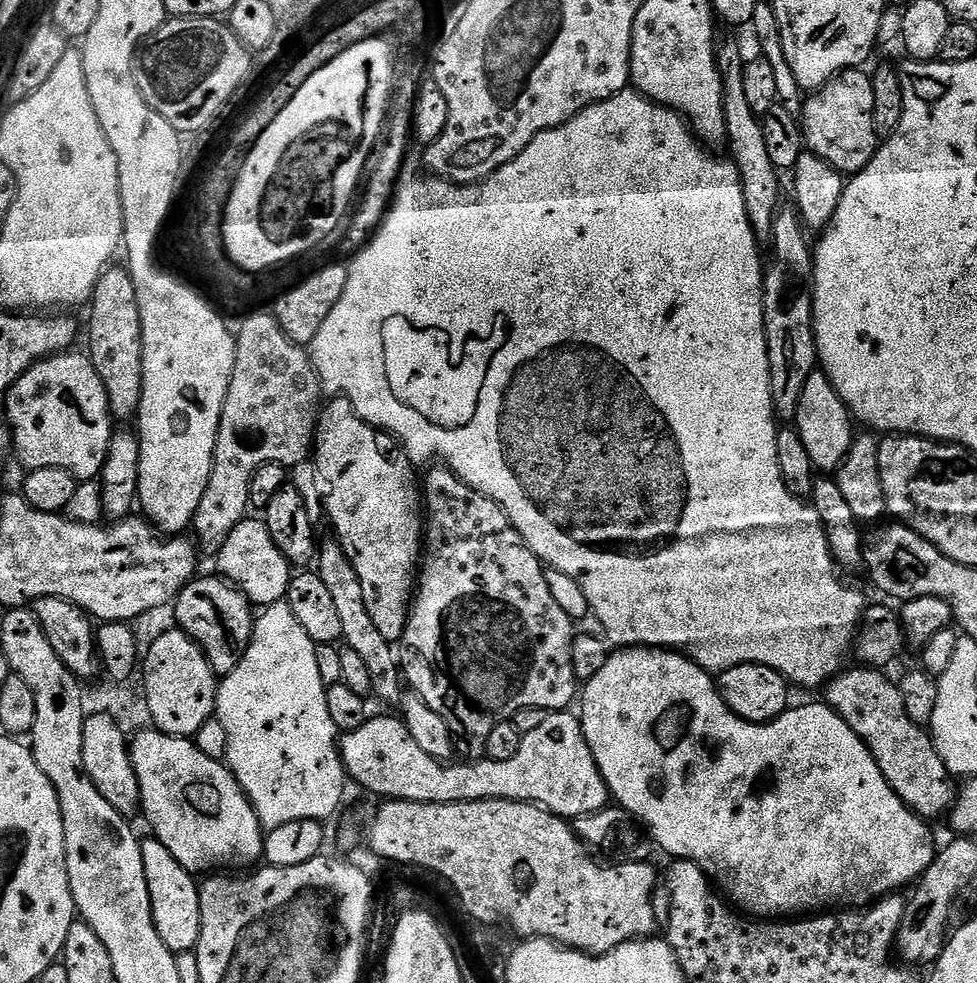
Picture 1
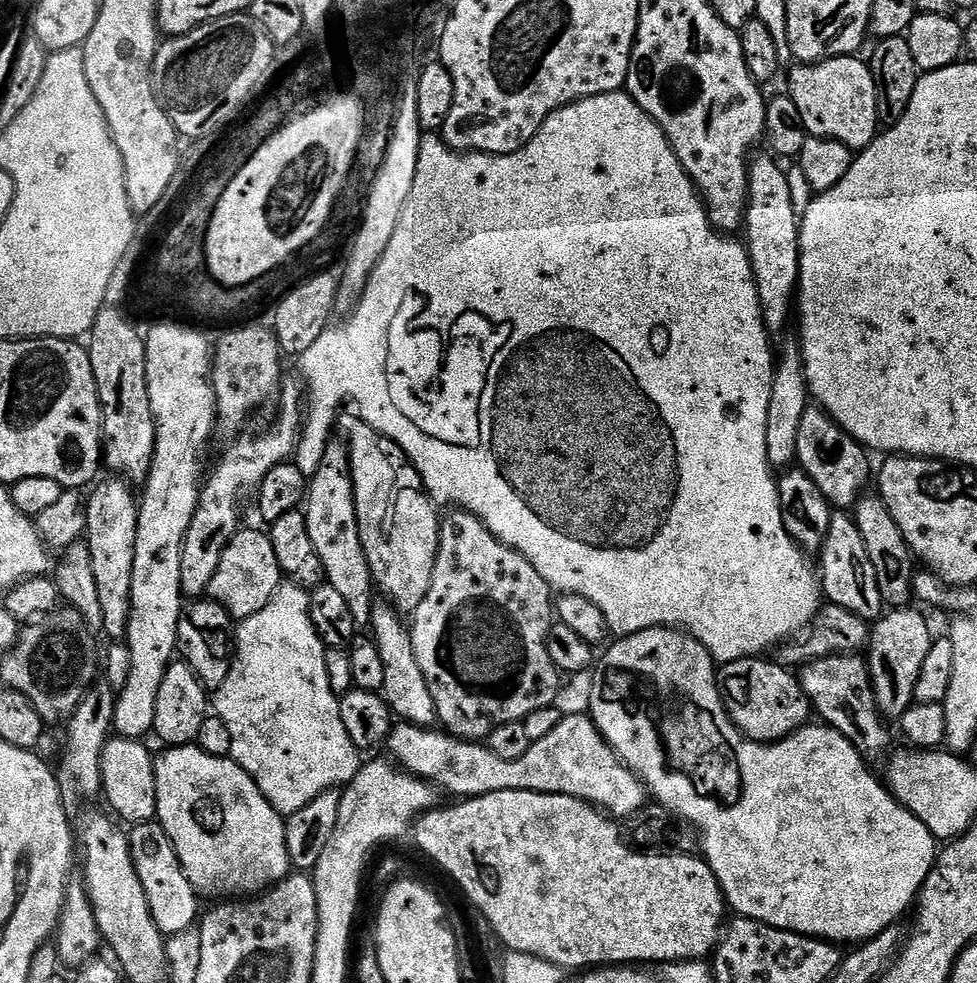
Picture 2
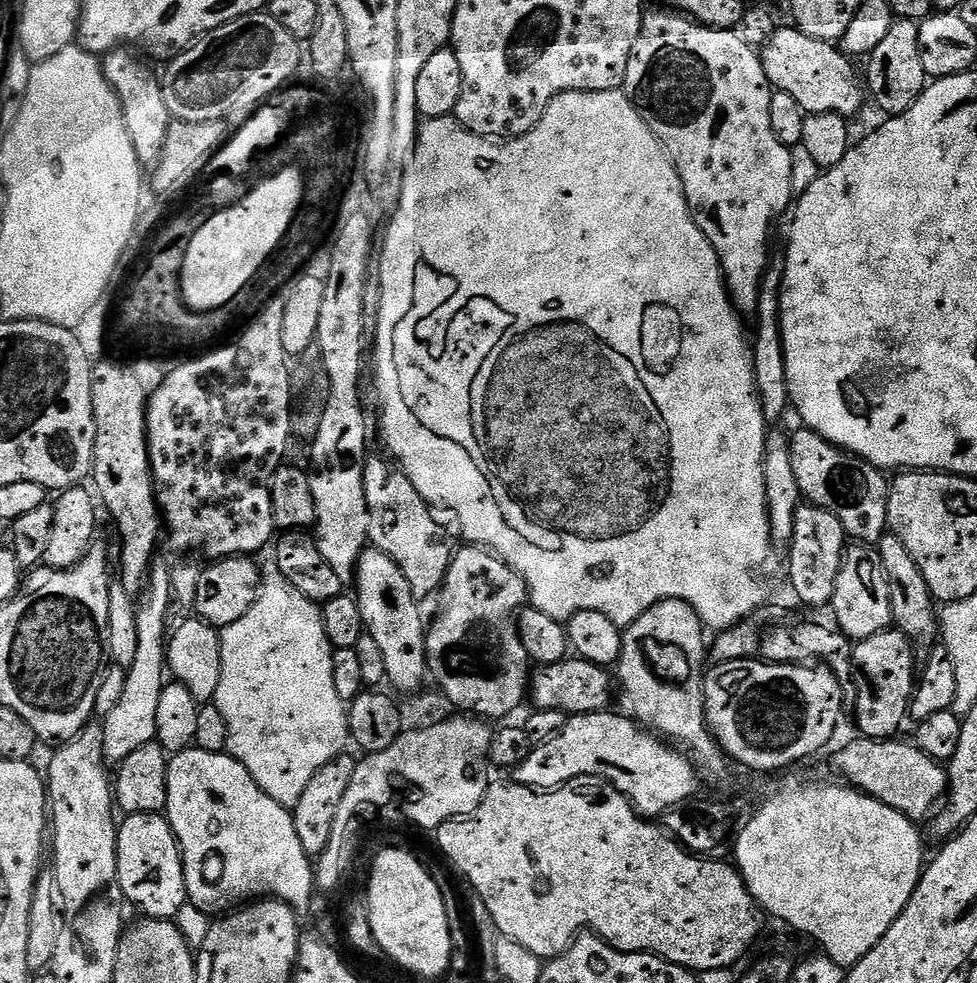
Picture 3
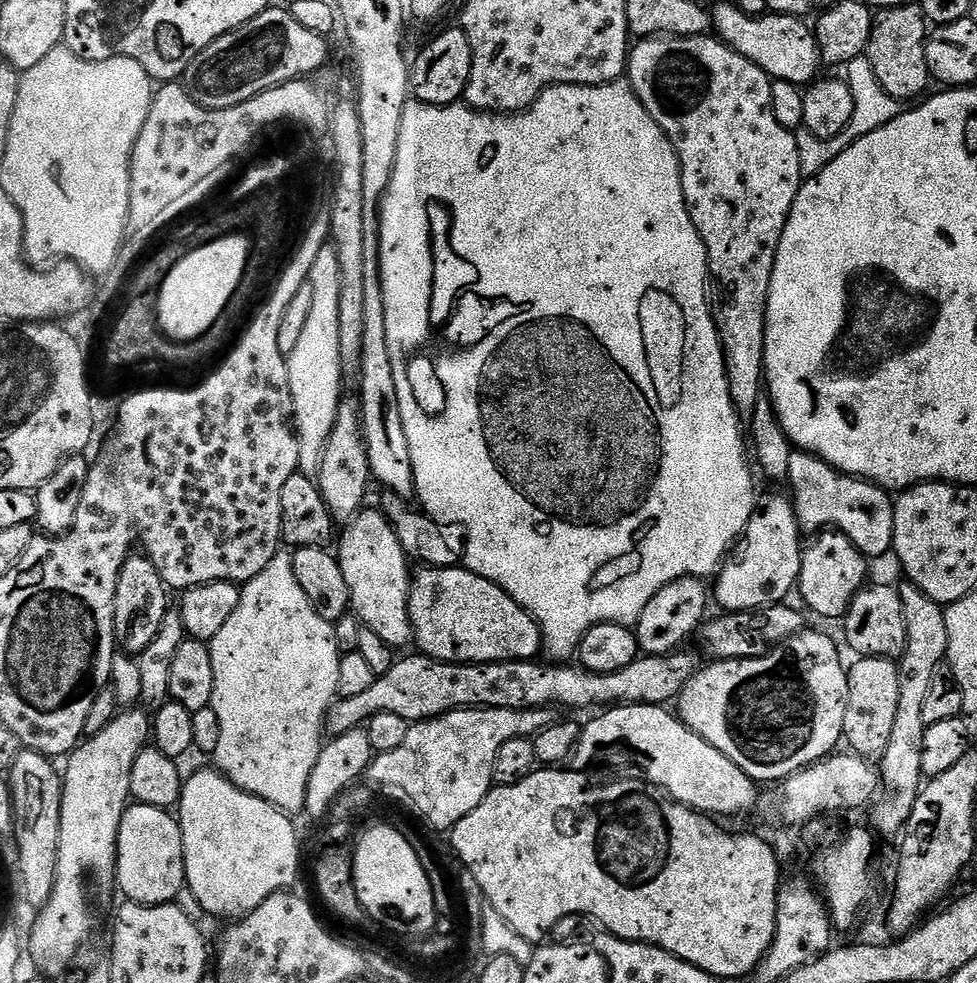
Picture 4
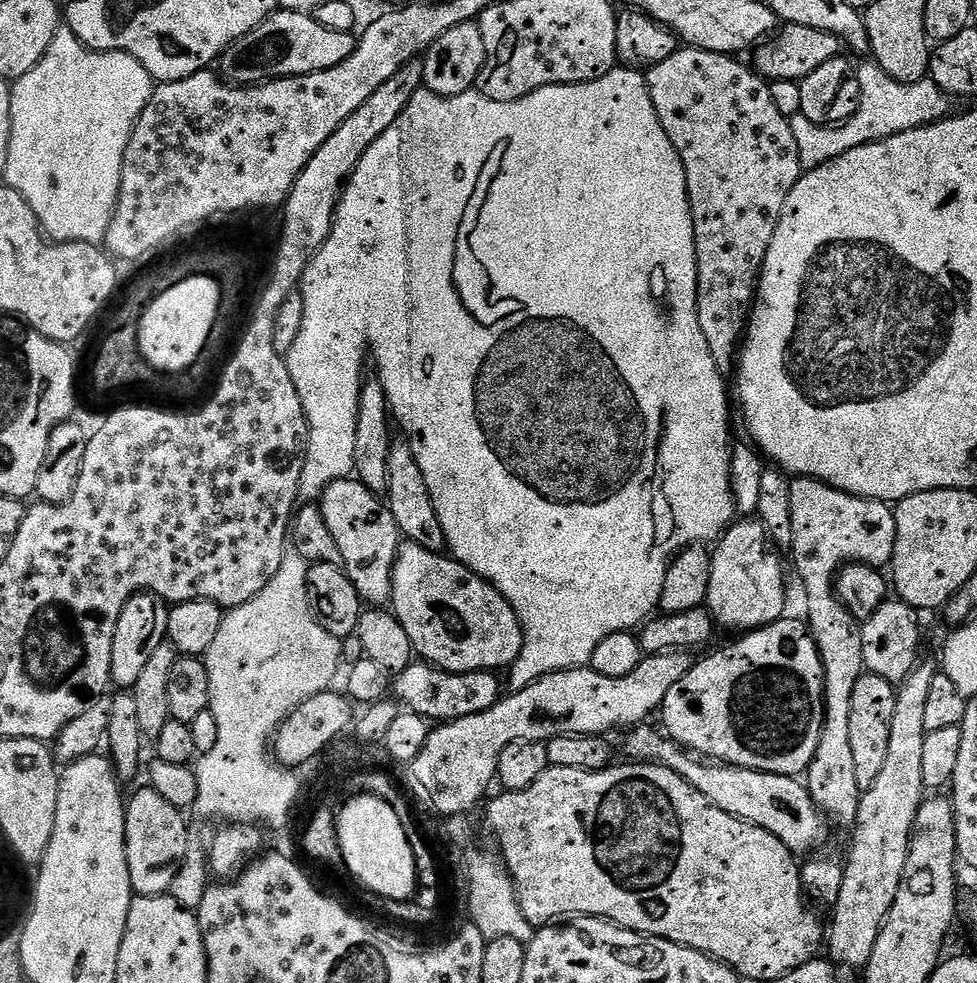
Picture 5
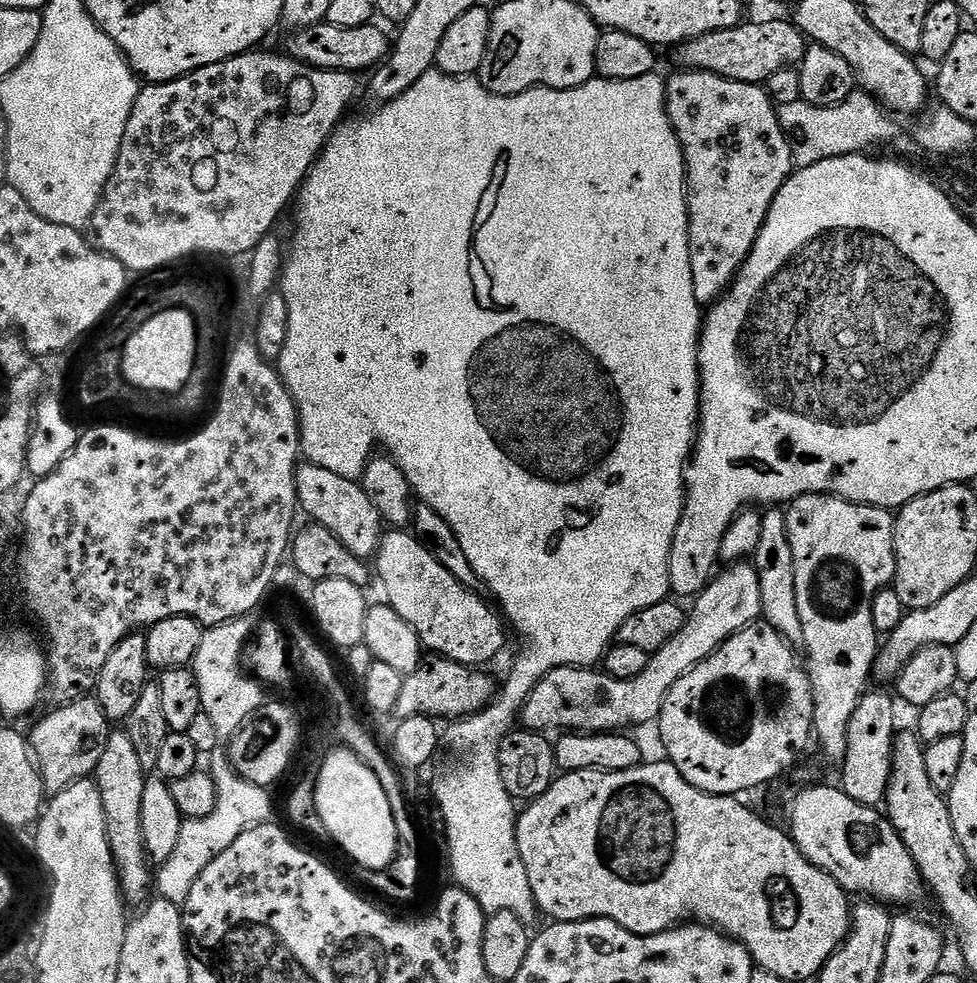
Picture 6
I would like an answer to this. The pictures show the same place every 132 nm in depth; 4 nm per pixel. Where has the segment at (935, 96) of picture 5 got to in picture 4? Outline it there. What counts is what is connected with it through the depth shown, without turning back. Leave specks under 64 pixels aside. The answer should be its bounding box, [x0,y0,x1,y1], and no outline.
[796,59,901,177]

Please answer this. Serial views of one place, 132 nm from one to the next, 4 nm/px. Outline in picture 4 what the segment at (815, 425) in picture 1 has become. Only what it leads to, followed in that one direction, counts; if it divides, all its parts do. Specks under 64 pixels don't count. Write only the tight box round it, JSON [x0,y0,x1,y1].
[787,450,894,558]

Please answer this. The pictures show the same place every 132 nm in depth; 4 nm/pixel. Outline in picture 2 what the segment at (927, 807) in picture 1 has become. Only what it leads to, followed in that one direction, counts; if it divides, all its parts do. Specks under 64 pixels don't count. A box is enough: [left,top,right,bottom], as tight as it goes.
[798,654,892,761]

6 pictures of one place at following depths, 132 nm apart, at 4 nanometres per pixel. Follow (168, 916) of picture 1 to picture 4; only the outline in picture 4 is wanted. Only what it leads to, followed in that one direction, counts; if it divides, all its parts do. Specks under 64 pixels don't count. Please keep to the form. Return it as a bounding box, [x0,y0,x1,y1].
[115,803,185,904]

